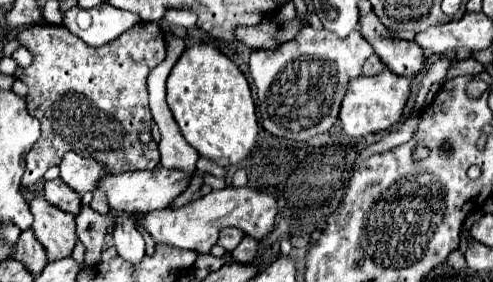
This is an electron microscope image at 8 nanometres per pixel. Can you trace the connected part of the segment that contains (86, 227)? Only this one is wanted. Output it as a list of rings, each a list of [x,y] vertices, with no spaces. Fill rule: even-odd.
[[[82,207],[82,211],[76,215],[76,229],[78,237],[85,247],[86,266],[96,265],[100,262],[101,253],[104,249],[104,239],[114,227],[114,211],[106,215],[98,215],[90,207]],[[108,221],[108,223],[106,223]]]

